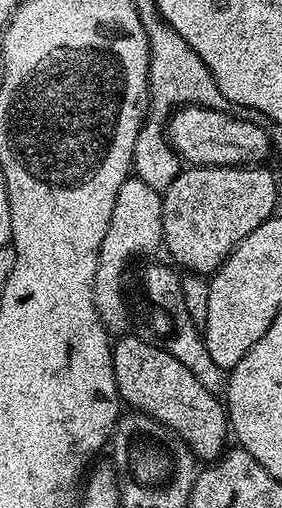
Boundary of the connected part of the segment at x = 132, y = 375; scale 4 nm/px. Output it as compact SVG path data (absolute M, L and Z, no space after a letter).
M123 336L114 343L111 351L113 376L117 380L120 399L138 413L148 414L162 426L178 434L200 463L210 464L224 453L229 442L229 423L224 403L216 393L205 388L177 356L173 356L162 345L154 346L143 338Z

